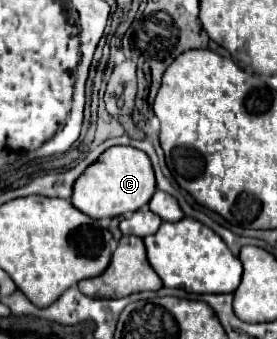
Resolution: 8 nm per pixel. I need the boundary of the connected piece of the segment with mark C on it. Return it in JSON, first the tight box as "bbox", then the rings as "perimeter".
{"bbox":[73,146,155,218],"perimeter":[[[113,146],[77,178],[73,186],[73,204],[91,218],[115,218],[145,206],[155,190],[155,174],[147,154],[131,146]]]}

